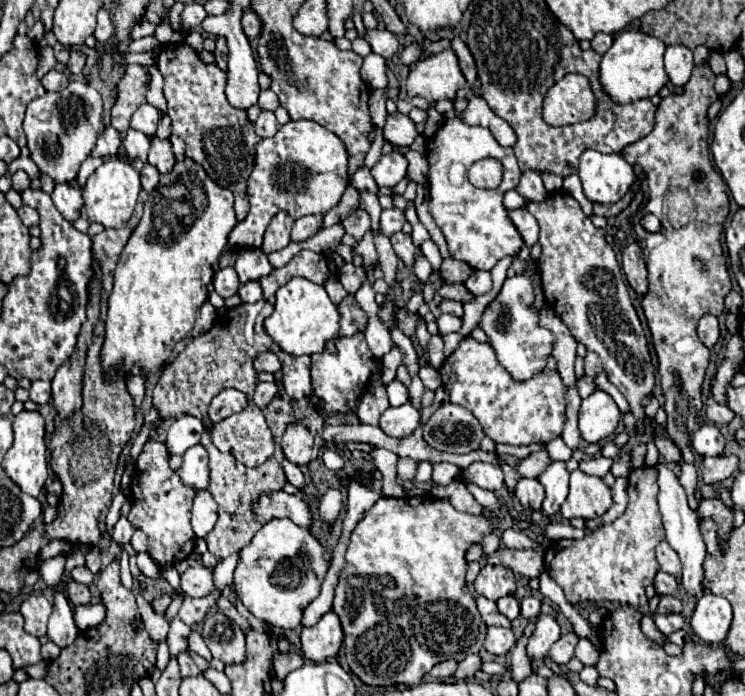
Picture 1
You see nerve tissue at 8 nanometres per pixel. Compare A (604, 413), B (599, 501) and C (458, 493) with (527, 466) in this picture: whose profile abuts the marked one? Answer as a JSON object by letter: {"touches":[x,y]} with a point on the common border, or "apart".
{"A":"apart","B":"apart","C":"apart"}

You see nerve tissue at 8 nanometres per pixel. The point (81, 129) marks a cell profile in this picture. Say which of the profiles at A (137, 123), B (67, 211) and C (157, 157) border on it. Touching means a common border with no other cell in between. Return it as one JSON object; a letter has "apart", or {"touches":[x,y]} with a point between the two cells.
{"A":"apart","B":{"touches":[63,181]},"C":"apart"}

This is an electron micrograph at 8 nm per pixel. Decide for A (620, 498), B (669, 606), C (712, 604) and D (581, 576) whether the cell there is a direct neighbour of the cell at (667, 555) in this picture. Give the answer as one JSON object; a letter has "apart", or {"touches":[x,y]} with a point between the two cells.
{"A":"apart","B":"apart","C":"apart","D":{"touches":[655,554]}}

